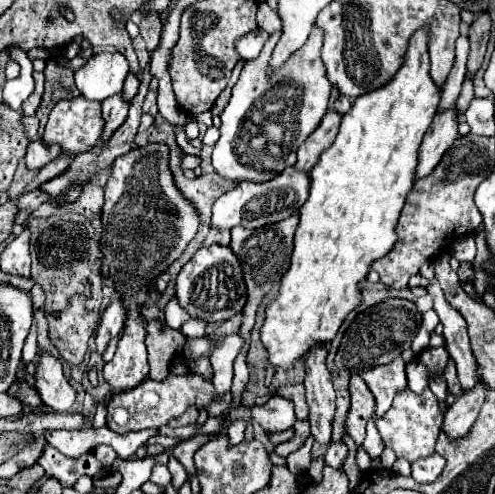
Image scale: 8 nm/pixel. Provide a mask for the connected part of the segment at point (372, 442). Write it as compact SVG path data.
M373 419L367 425L367 435L365 435L365 441L363 441L361 447L367 451L367 455L371 459L377 459L381 455L383 447L385 447L383 441L381 441L381 437L379 437L379 433L377 433L377 429L375 429L375 425L373 425Z

